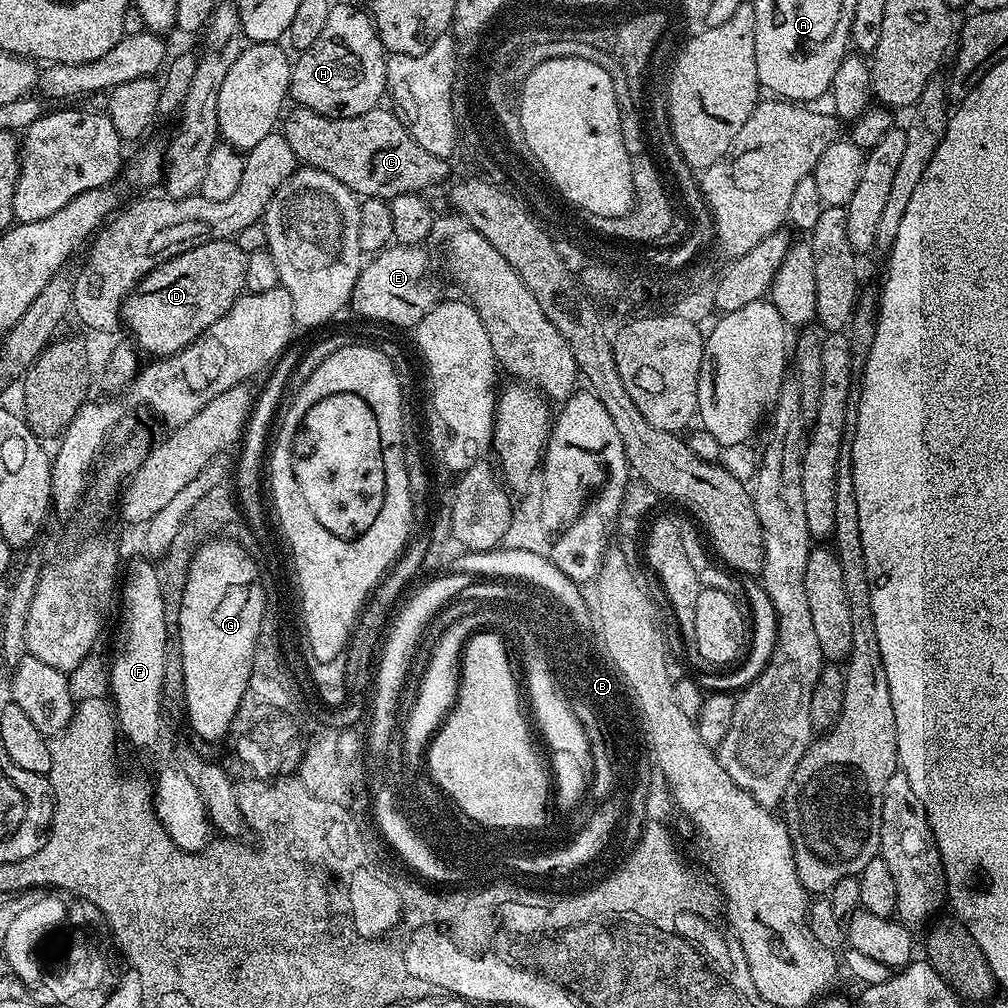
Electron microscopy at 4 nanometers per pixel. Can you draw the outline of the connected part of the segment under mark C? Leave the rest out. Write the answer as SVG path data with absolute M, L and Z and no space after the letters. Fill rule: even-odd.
M296 106L293 107L292 112L290 110L285 115L282 131L290 144L290 148L294 150L296 158L301 163L330 174L363 199L391 200L398 194L423 193L429 191L428 188L433 185L442 183L450 174L448 164L450 162L445 157L430 154L428 150L419 146L395 111L385 108L384 106L377 106L365 114L356 115L354 118L334 119L320 115L309 108Z

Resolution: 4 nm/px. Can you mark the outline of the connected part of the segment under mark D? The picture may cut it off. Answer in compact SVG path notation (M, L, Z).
M231 239L210 241L204 245L194 246L193 249L186 250L185 253L178 254L177 257L170 258L169 261L162 262L156 269L150 270L148 274L141 281L138 282L137 286L129 295L125 298L122 311L122 324L126 329L129 328L134 335L140 339L139 347L149 352L152 358L163 358L166 356L172 356L176 352L180 352L186 346L190 346L194 341L204 333L207 328L214 326L214 322L218 322L218 318L222 318L230 310L230 306L234 306L234 302L239 296L243 295L245 291L245 280L246 280L246 262L248 261L247 253L235 244Z

